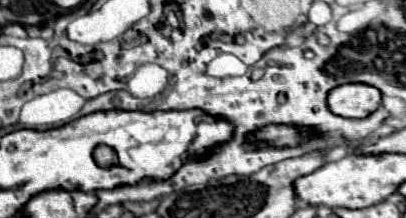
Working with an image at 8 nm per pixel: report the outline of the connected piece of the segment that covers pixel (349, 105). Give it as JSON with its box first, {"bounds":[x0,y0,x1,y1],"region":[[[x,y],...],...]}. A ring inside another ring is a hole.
{"bounds":[328,84,380,118],"region":[[[342,84],[328,94],[328,108],[344,118],[366,118],[378,110],[380,104],[380,90],[368,84]]]}

